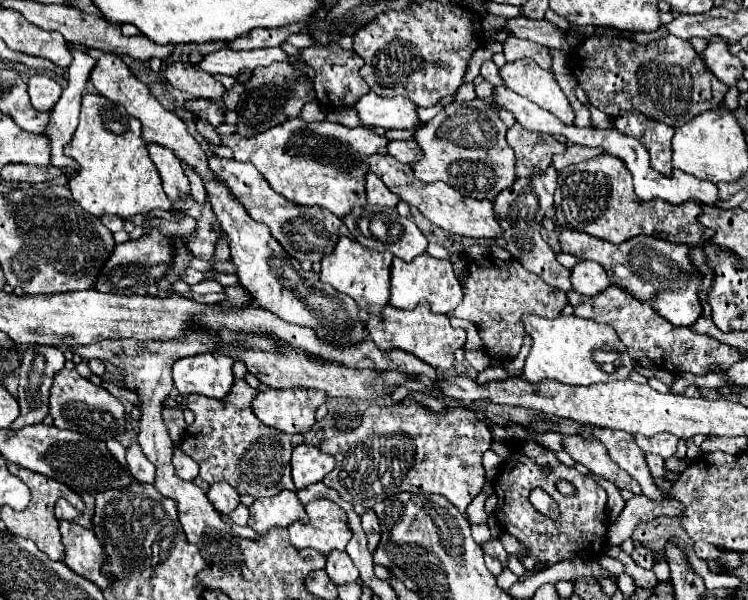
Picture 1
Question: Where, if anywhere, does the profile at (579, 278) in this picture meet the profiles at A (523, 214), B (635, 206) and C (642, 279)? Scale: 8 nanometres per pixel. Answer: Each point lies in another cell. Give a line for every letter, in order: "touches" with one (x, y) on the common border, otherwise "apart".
A: touches (570, 280)
B: apart
C: touches (602, 267)

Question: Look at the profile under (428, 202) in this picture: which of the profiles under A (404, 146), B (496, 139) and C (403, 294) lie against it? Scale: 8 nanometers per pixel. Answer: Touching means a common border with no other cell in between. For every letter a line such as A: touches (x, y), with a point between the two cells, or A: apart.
A: touches (398, 159)
B: touches (448, 184)
C: apart

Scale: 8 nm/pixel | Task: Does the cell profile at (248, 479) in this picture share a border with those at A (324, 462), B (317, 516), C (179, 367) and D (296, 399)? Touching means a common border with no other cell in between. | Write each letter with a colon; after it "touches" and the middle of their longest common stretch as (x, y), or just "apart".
A: touches (291, 467)
B: apart
C: touches (210, 396)
D: touches (265, 423)

